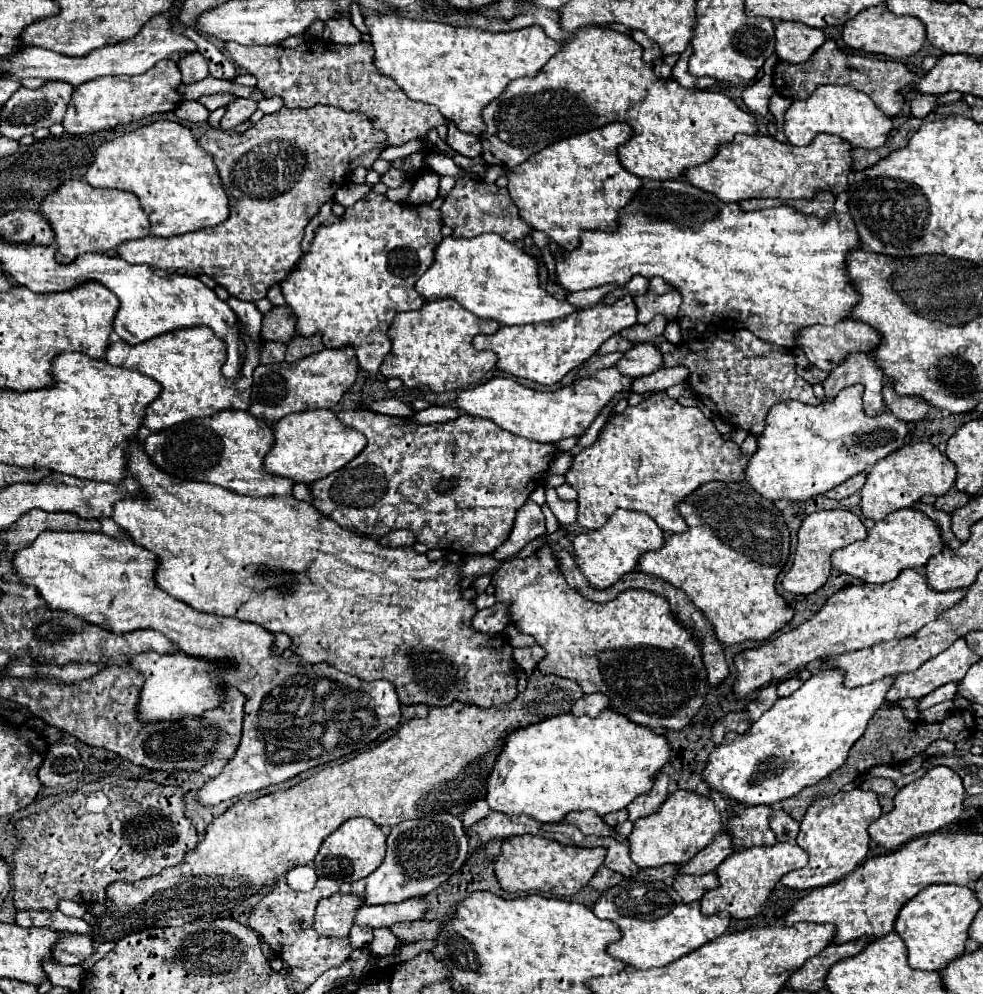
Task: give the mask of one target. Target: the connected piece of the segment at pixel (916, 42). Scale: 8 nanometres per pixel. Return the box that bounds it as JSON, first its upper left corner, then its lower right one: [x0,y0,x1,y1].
[843,5,925,59]

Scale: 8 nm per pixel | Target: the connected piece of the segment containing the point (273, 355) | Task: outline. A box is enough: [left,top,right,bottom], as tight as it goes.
[261,341,287,363]

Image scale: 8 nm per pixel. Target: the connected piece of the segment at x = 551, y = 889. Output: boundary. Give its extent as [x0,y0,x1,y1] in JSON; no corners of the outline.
[495,835,605,897]

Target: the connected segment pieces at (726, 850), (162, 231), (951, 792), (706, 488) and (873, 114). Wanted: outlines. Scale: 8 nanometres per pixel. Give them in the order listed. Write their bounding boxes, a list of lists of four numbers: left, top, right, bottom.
[[679,831,731,875],[85,121,229,237],[869,767,965,851],[639,483,793,645],[785,85,893,149]]

